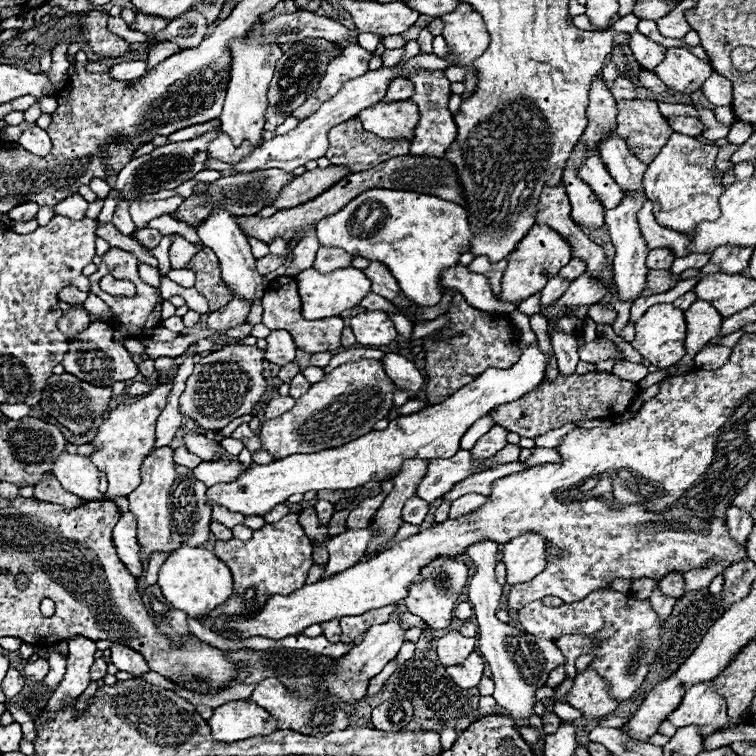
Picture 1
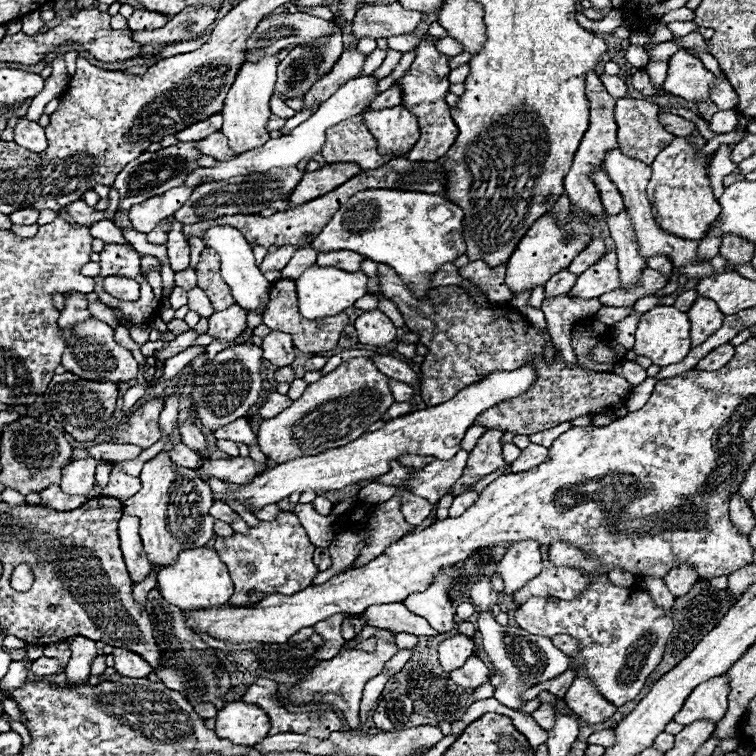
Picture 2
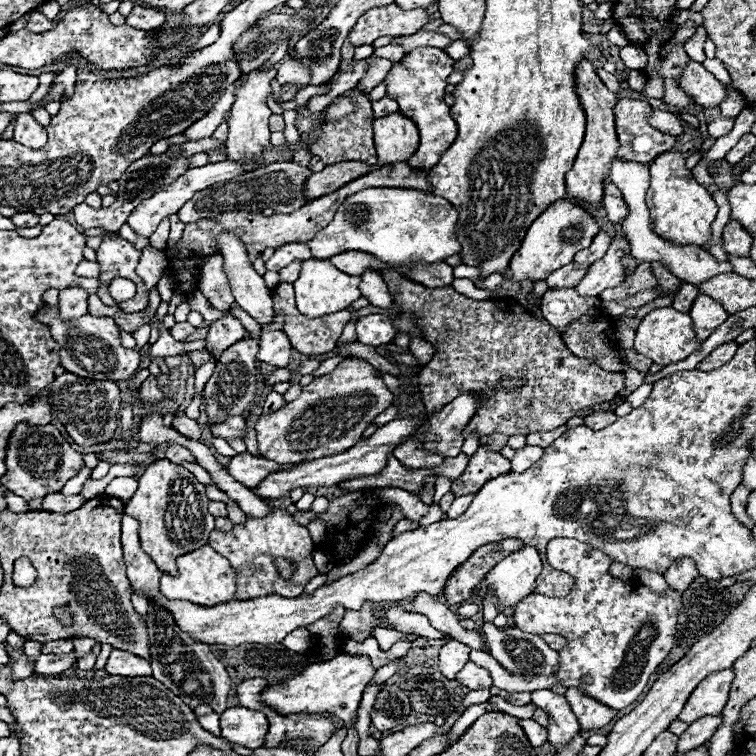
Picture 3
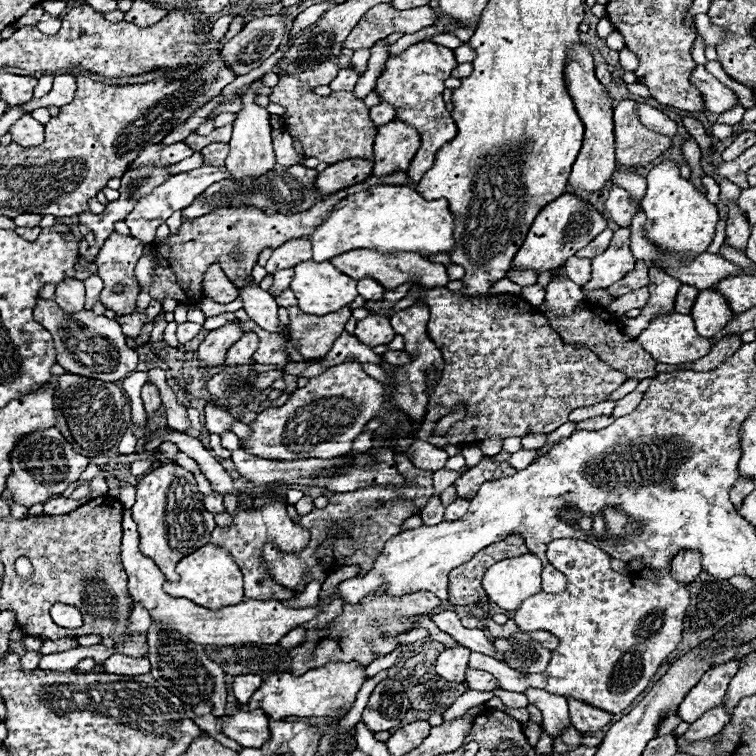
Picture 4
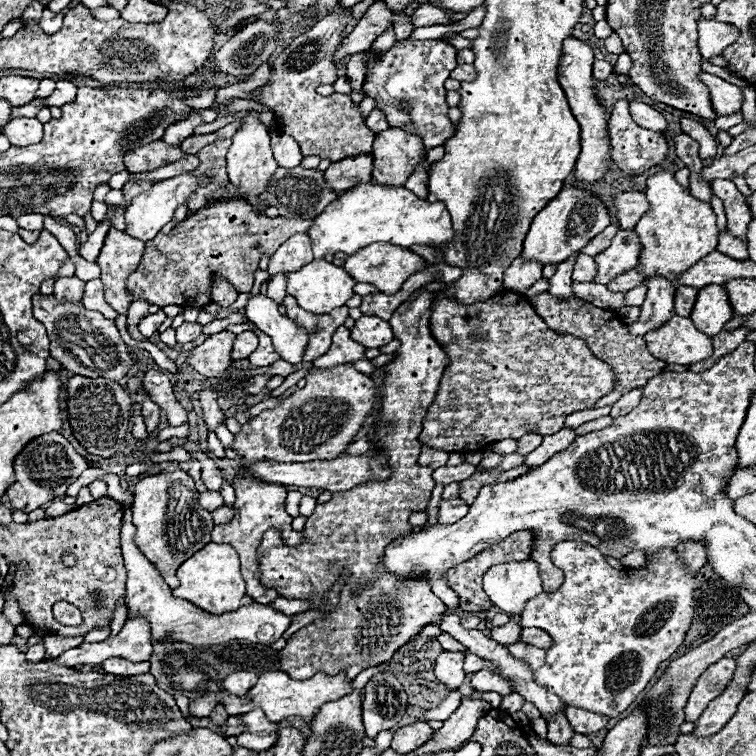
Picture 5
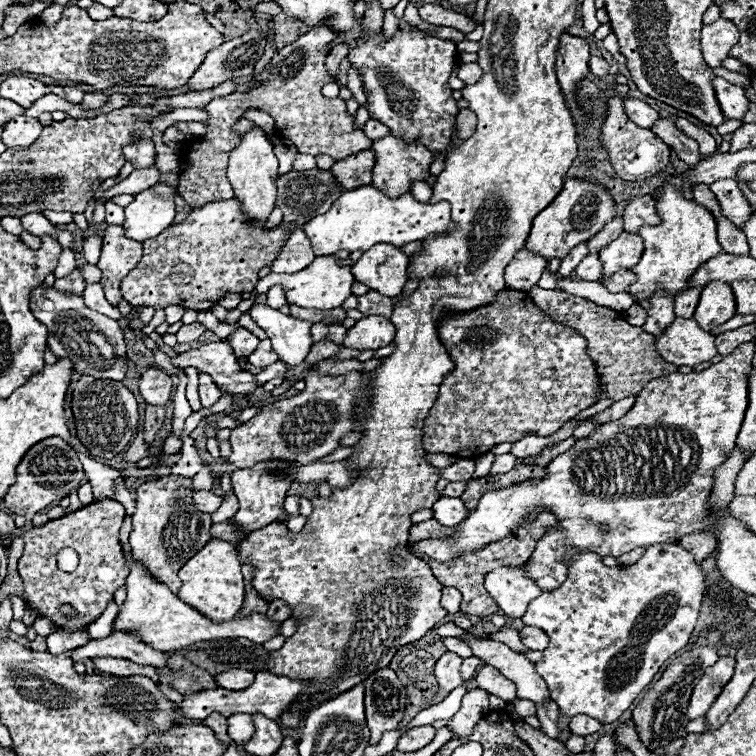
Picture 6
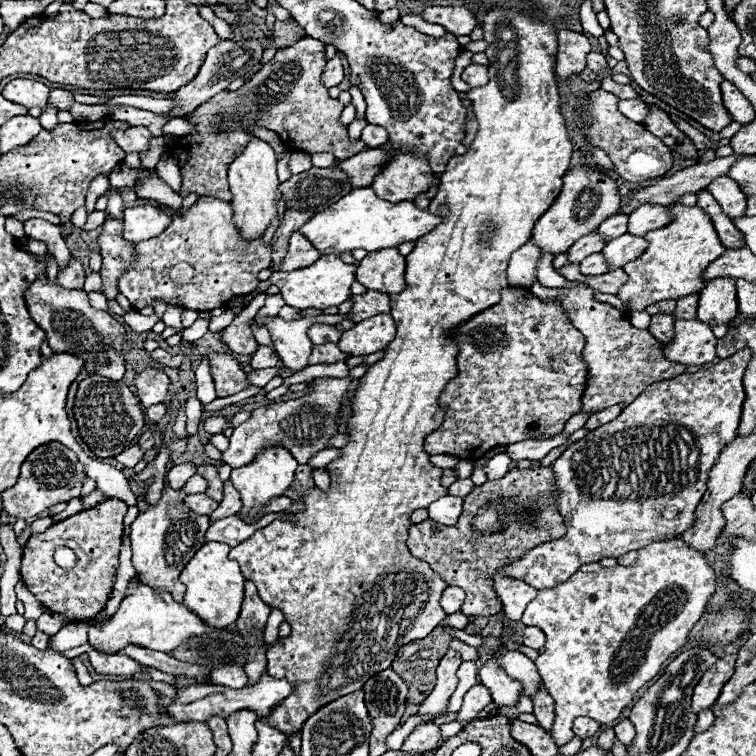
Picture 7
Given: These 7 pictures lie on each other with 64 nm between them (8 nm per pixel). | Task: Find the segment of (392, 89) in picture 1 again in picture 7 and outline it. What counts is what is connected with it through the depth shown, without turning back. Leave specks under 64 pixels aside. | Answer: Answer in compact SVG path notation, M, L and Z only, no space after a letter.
M368 124L368 126L364 128L364 132L362 132L362 142L366 144L368 150L370 150L370 148L380 148L380 146L384 146L384 144L388 142L388 134L386 134L384 128Z

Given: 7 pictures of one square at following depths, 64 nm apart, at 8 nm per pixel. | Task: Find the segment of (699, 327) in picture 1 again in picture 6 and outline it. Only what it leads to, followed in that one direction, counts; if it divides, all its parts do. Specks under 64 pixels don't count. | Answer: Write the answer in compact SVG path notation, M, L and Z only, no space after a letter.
M708 282L702 288L694 320L704 326L704 330L714 330L716 326L728 322L736 314L736 302L732 286L728 282Z

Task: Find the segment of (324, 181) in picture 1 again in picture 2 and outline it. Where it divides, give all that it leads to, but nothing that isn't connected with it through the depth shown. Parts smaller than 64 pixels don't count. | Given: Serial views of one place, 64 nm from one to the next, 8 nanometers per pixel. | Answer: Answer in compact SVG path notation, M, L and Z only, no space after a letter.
M342 162L340 166L324 166L316 172L306 172L304 178L298 182L296 192L290 196L290 204L300 206L300 202L310 202L320 194L328 194L328 190L334 190L360 172L360 166L352 166L348 162Z

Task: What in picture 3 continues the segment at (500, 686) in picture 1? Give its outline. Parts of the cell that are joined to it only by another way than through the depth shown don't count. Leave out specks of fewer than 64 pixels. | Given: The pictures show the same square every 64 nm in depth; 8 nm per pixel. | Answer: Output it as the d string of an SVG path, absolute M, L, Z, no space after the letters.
M484 624L482 626L484 638L486 638L486 646L488 652L506 668L506 670L514 670L514 674L522 674L526 678L534 678L534 676L552 676L556 666L558 666L558 652L552 650L540 636L534 634L524 634L522 630L516 628L506 628L500 630L494 624Z

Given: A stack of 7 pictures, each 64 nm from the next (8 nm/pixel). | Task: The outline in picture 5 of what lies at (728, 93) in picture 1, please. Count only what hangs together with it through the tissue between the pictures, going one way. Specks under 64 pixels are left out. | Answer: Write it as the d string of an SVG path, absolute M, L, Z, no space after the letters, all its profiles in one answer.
M738 112L738 114L730 114L730 116L720 116L720 118L716 118L716 128L722 130L722 132L726 132L726 130L730 130L732 126L742 124L742 122L744 122L742 112Z

